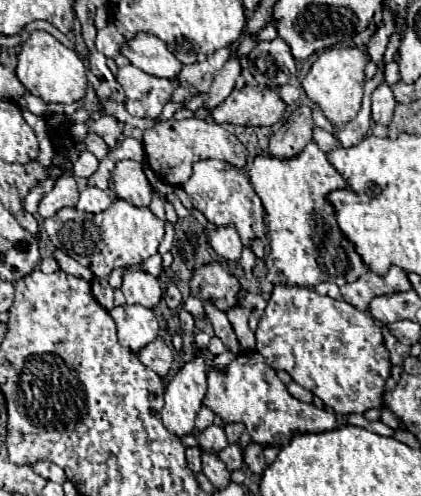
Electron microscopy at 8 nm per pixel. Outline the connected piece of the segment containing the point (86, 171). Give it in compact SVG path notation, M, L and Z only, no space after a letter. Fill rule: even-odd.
M83 152L79 160L73 164L73 176L89 178L97 170L97 166L99 166L99 160L91 152Z

